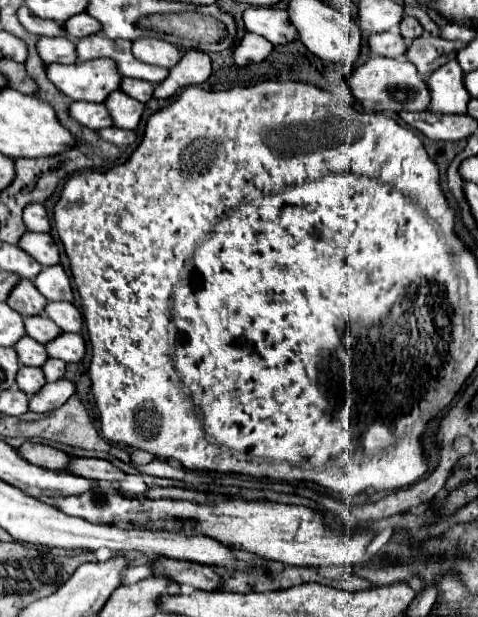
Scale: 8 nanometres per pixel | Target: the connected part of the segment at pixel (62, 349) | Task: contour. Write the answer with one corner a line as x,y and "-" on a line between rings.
60,333
56,341
44,343
48,357
62,359
66,363
78,363
84,357
84,339
80,333

